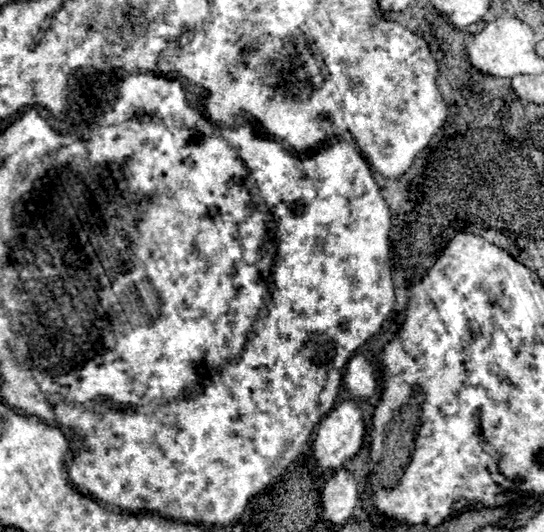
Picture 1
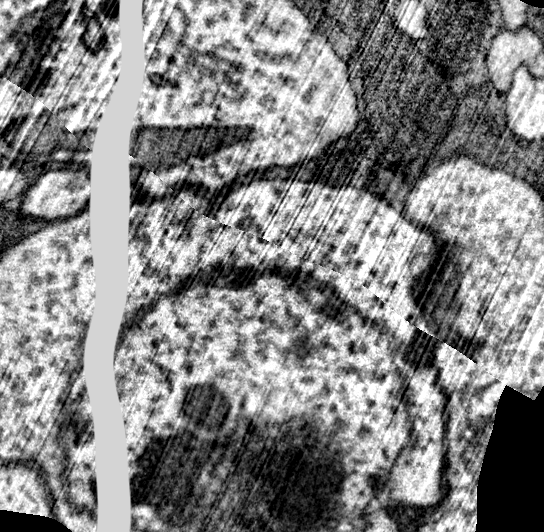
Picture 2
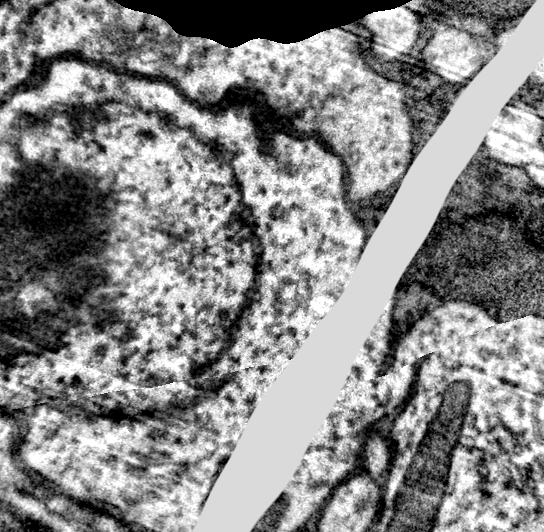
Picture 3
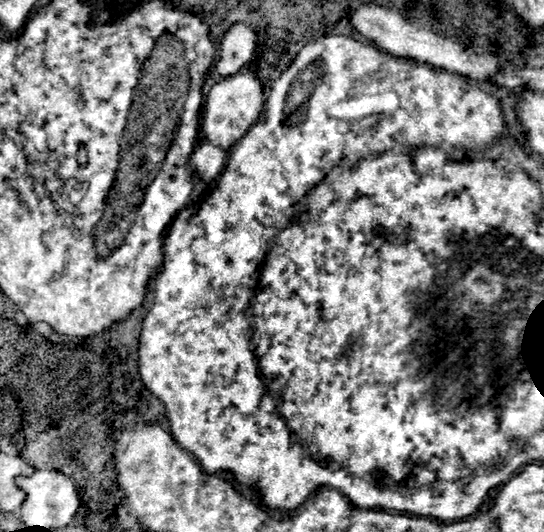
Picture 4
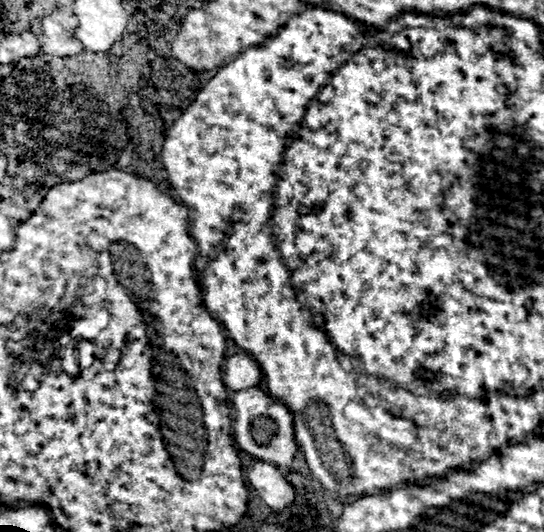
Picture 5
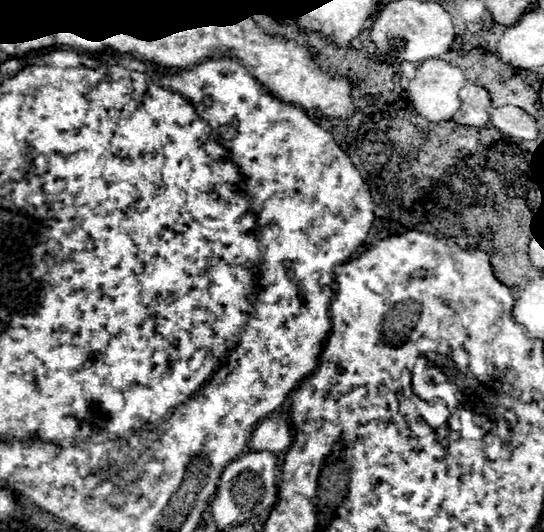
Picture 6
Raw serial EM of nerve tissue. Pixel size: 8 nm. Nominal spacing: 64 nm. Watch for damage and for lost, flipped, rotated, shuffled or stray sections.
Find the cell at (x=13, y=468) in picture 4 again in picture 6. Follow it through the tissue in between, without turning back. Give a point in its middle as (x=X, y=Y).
(x=474, y=111)

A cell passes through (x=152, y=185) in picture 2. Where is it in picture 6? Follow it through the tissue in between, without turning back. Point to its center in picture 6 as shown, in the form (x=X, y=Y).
(x=273, y=435)

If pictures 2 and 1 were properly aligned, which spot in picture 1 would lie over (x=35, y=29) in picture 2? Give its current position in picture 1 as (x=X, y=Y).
(x=512, y=528)

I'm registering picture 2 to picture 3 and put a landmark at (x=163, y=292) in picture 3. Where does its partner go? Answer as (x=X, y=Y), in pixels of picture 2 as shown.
(x=237, y=356)

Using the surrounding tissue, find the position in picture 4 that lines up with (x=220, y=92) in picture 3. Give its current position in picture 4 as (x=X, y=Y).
(x=308, y=503)

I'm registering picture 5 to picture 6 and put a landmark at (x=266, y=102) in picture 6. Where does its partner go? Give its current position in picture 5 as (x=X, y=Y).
(x=275, y=47)

